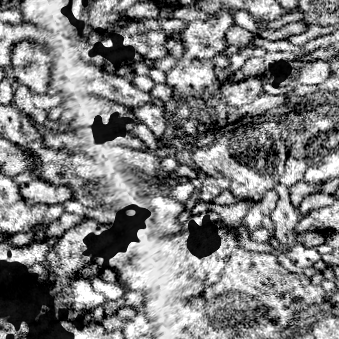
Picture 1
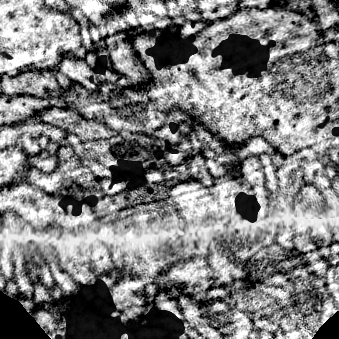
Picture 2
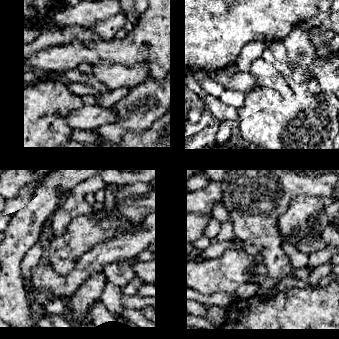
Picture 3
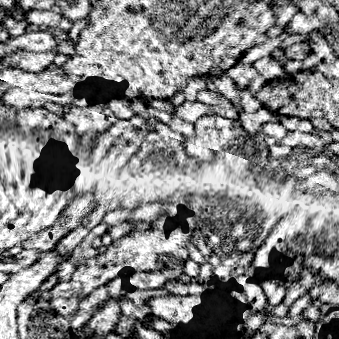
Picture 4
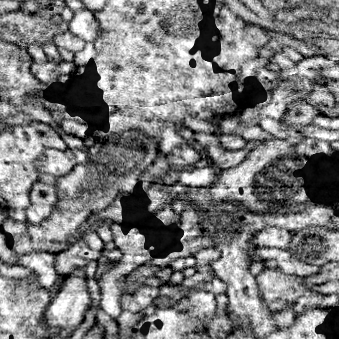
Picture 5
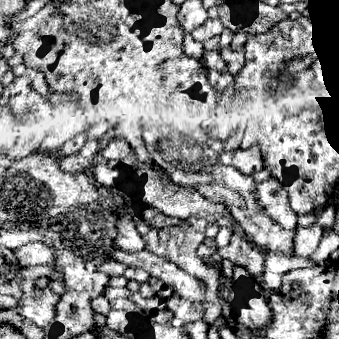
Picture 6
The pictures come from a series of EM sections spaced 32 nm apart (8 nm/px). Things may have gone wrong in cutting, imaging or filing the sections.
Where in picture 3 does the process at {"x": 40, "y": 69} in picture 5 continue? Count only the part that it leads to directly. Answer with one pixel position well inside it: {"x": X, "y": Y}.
{"x": 87, "y": 14}

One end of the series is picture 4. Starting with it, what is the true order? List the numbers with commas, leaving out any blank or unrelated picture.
4, 3, 2, 1, 6, 5

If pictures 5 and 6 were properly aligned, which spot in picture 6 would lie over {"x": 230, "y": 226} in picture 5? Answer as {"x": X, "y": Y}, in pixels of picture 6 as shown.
{"x": 80, "y": 238}

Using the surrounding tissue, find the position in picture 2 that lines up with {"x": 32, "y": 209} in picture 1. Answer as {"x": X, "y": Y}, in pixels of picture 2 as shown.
{"x": 74, "y": 48}

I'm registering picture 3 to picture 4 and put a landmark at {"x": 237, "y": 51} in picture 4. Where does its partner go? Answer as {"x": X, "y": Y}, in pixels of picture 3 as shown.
{"x": 294, "y": 15}

